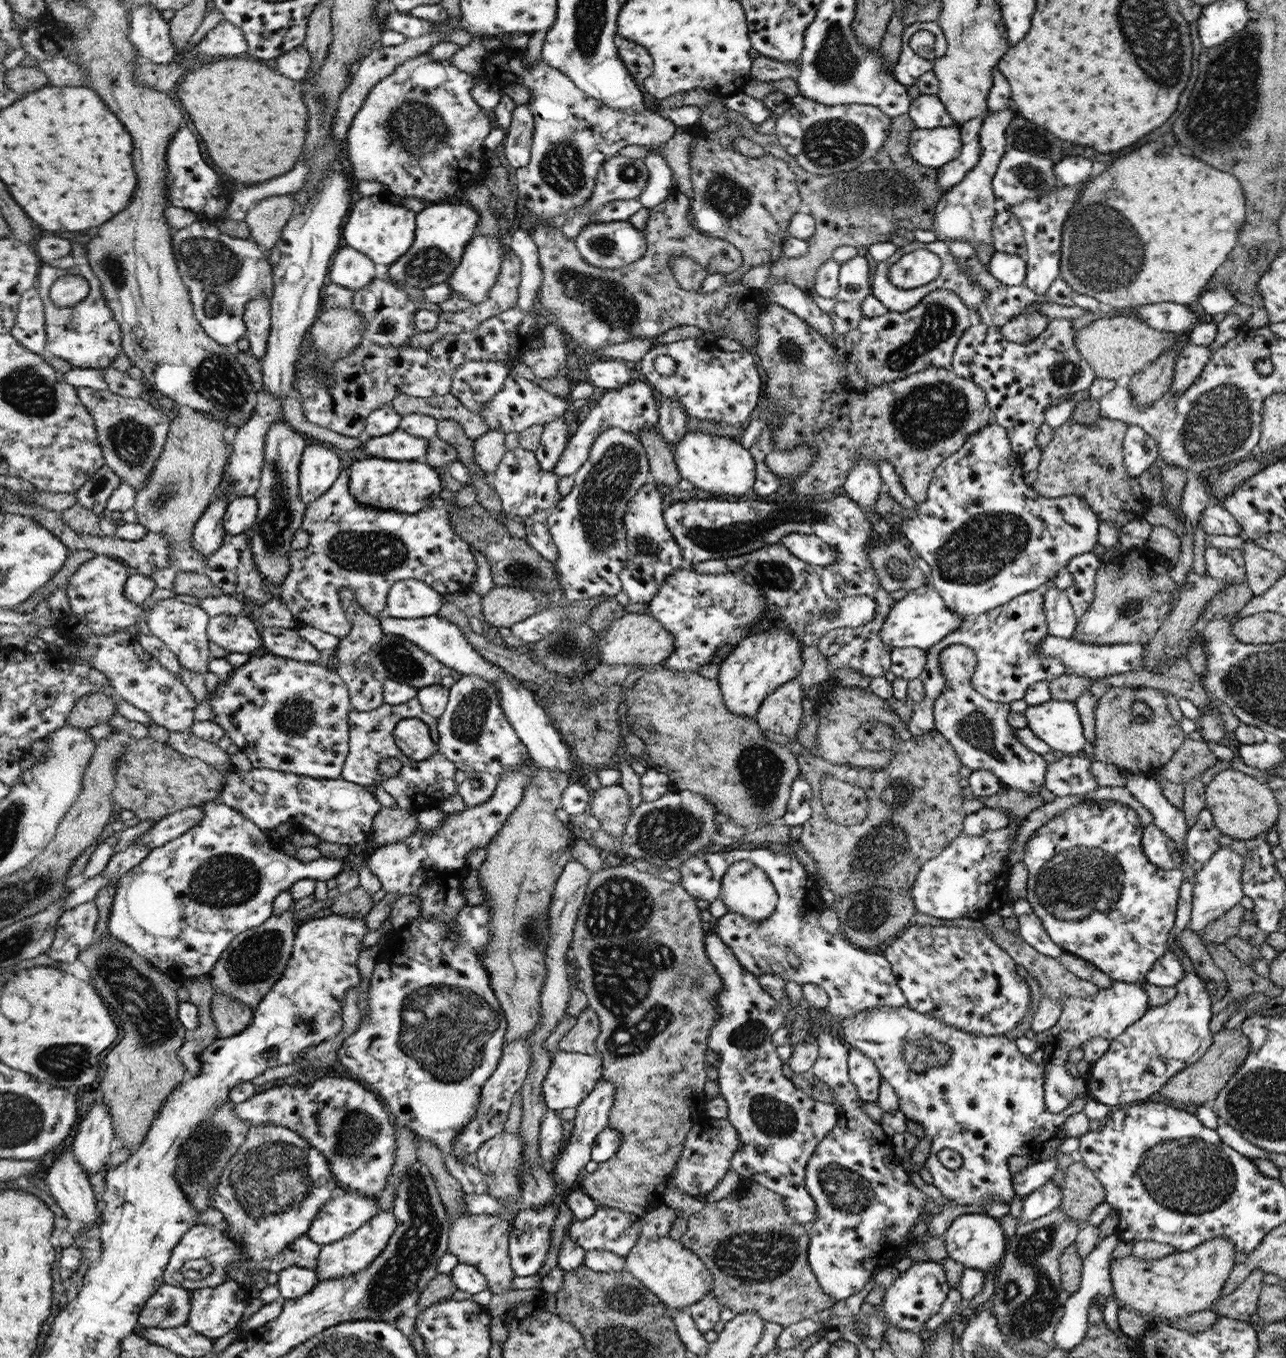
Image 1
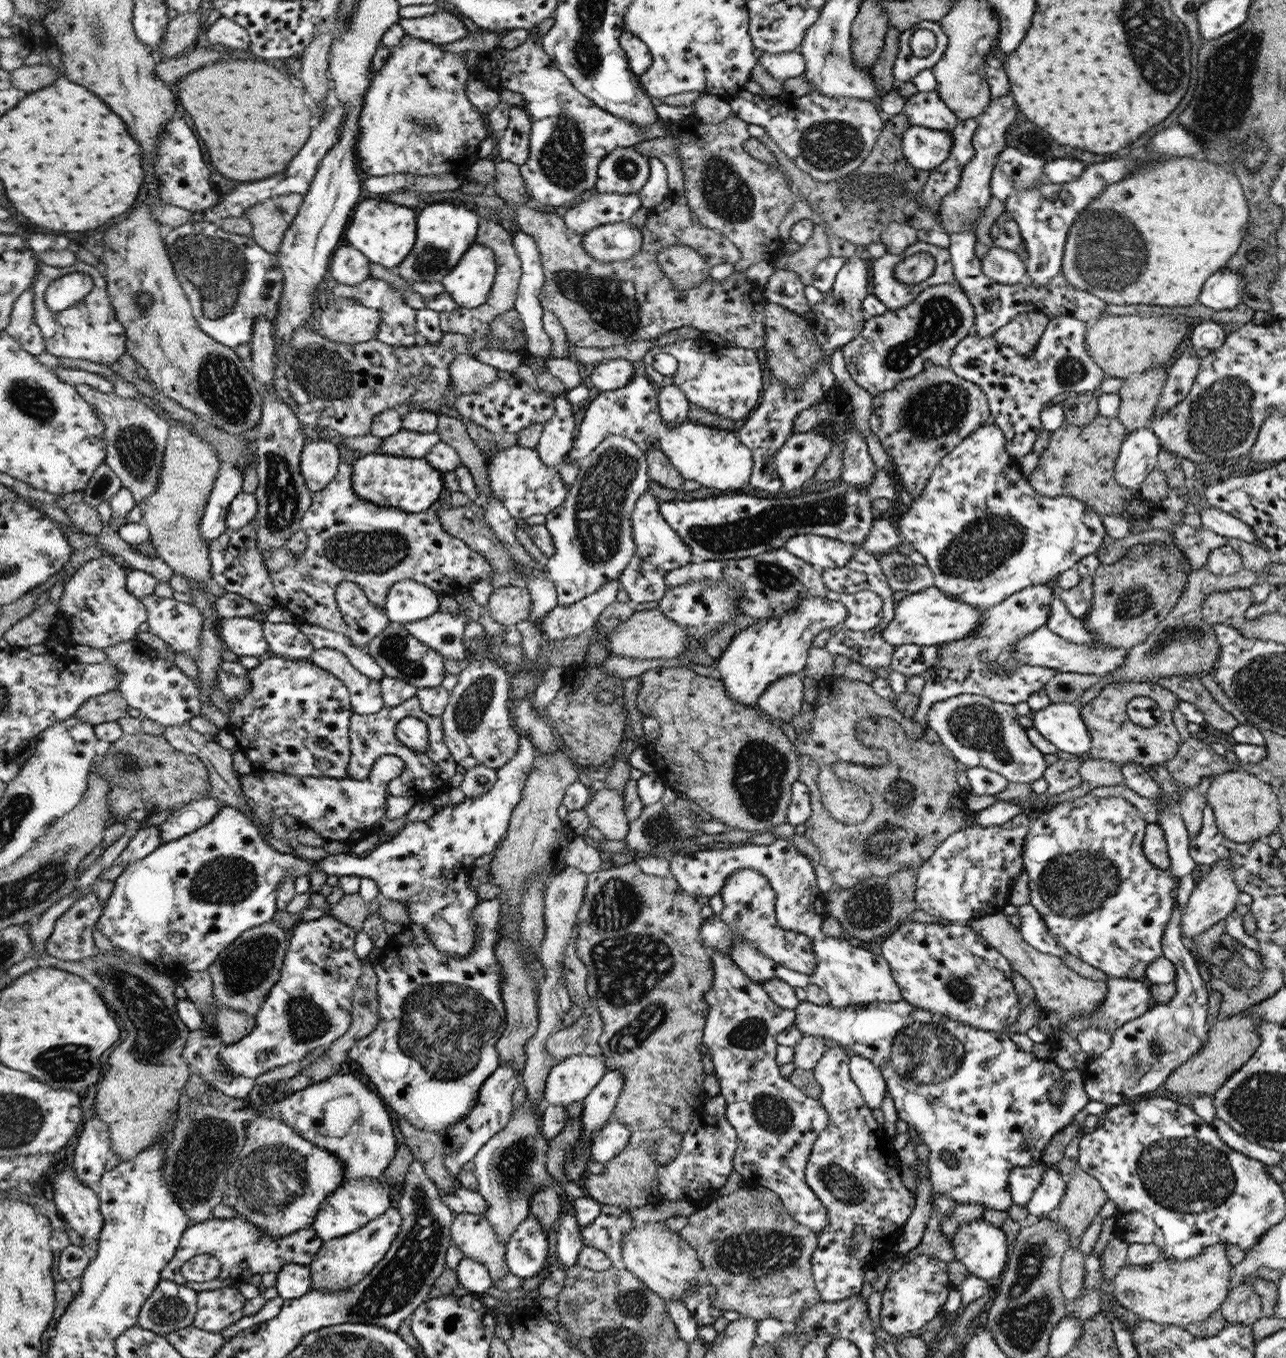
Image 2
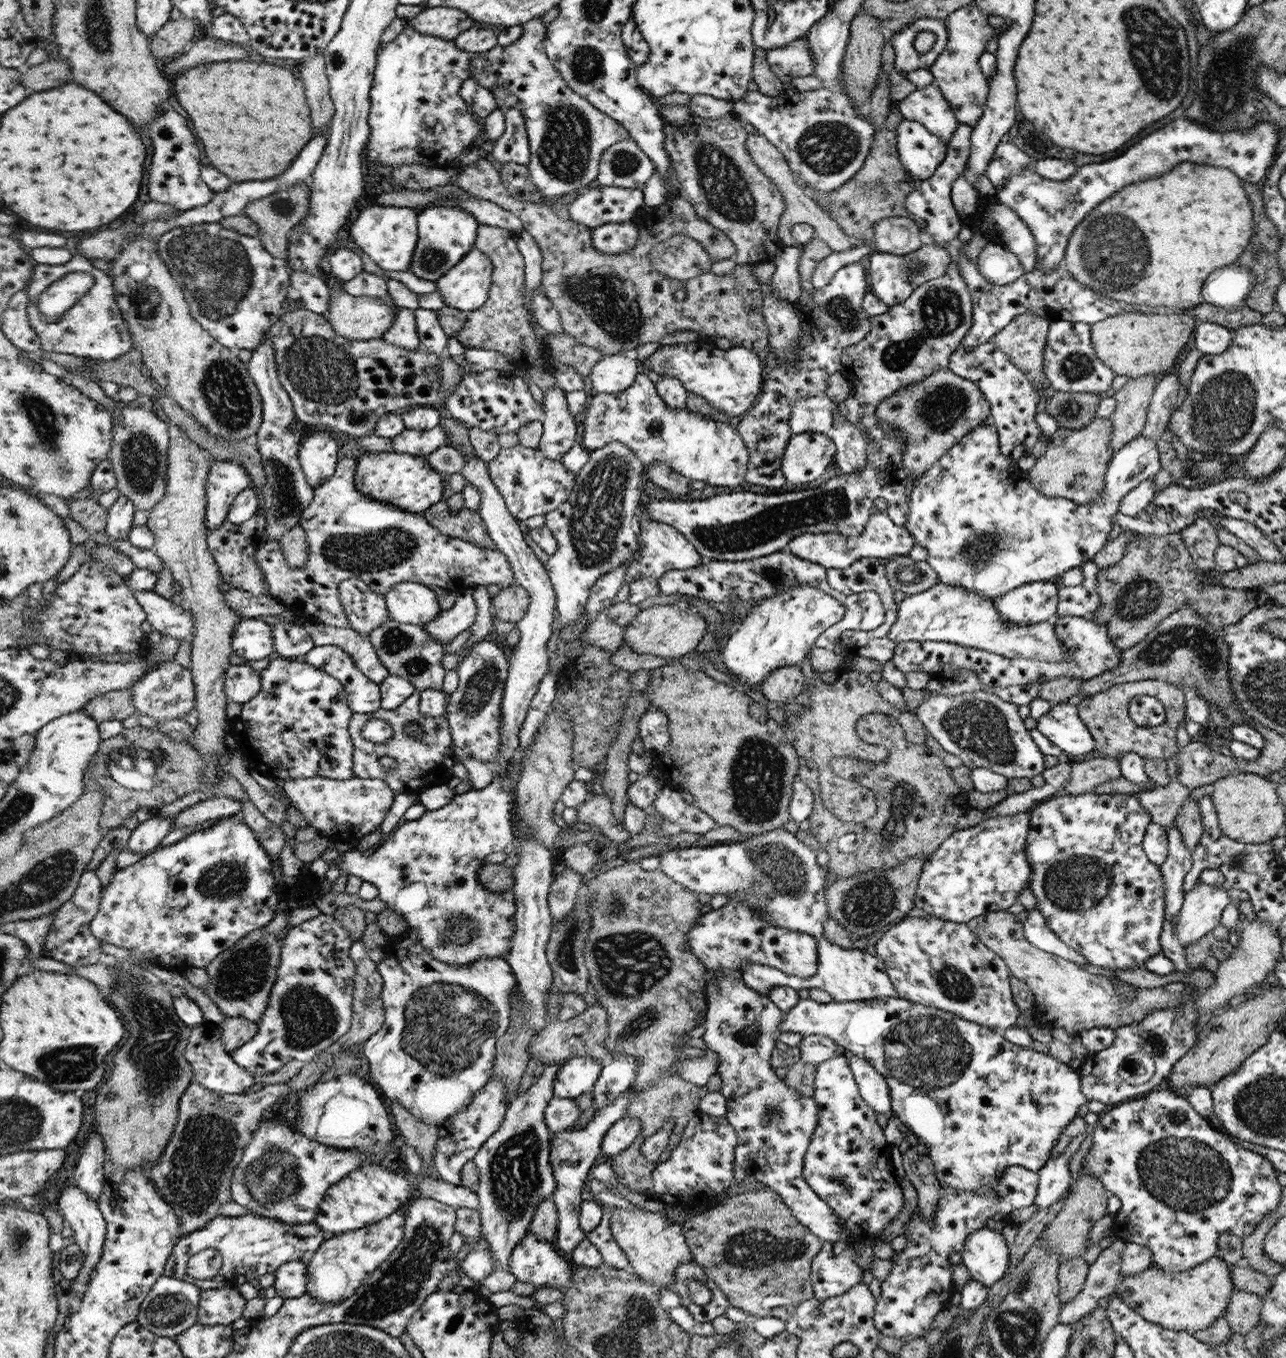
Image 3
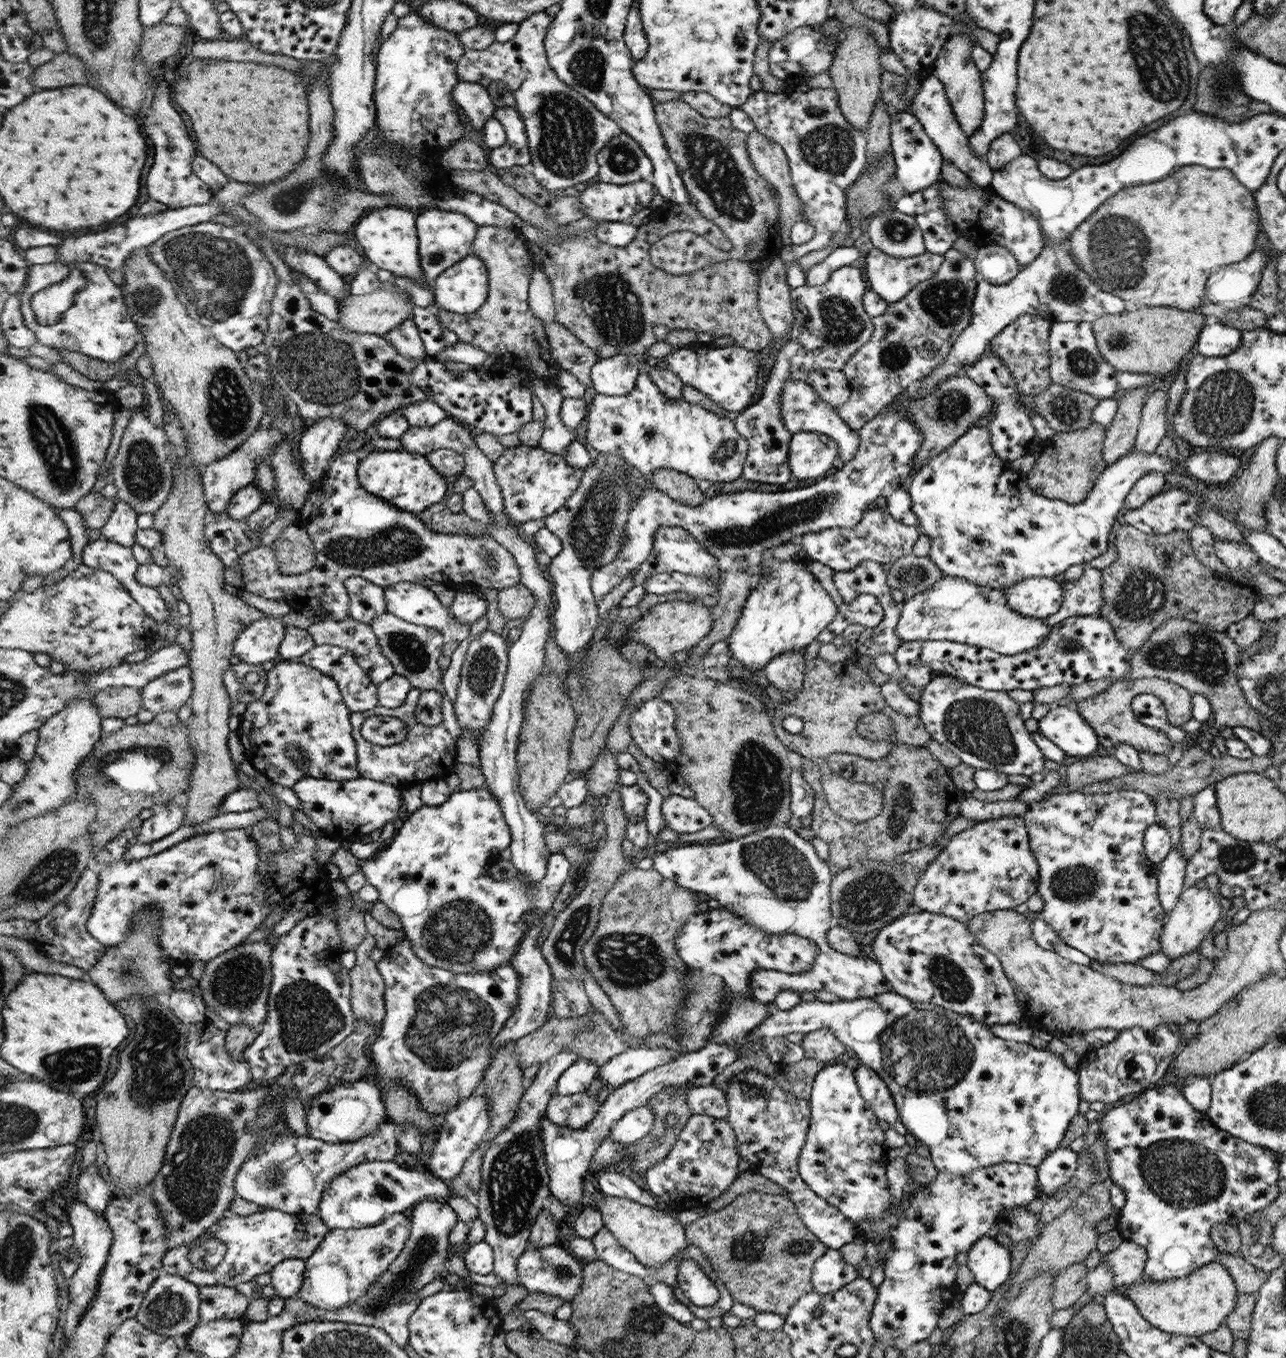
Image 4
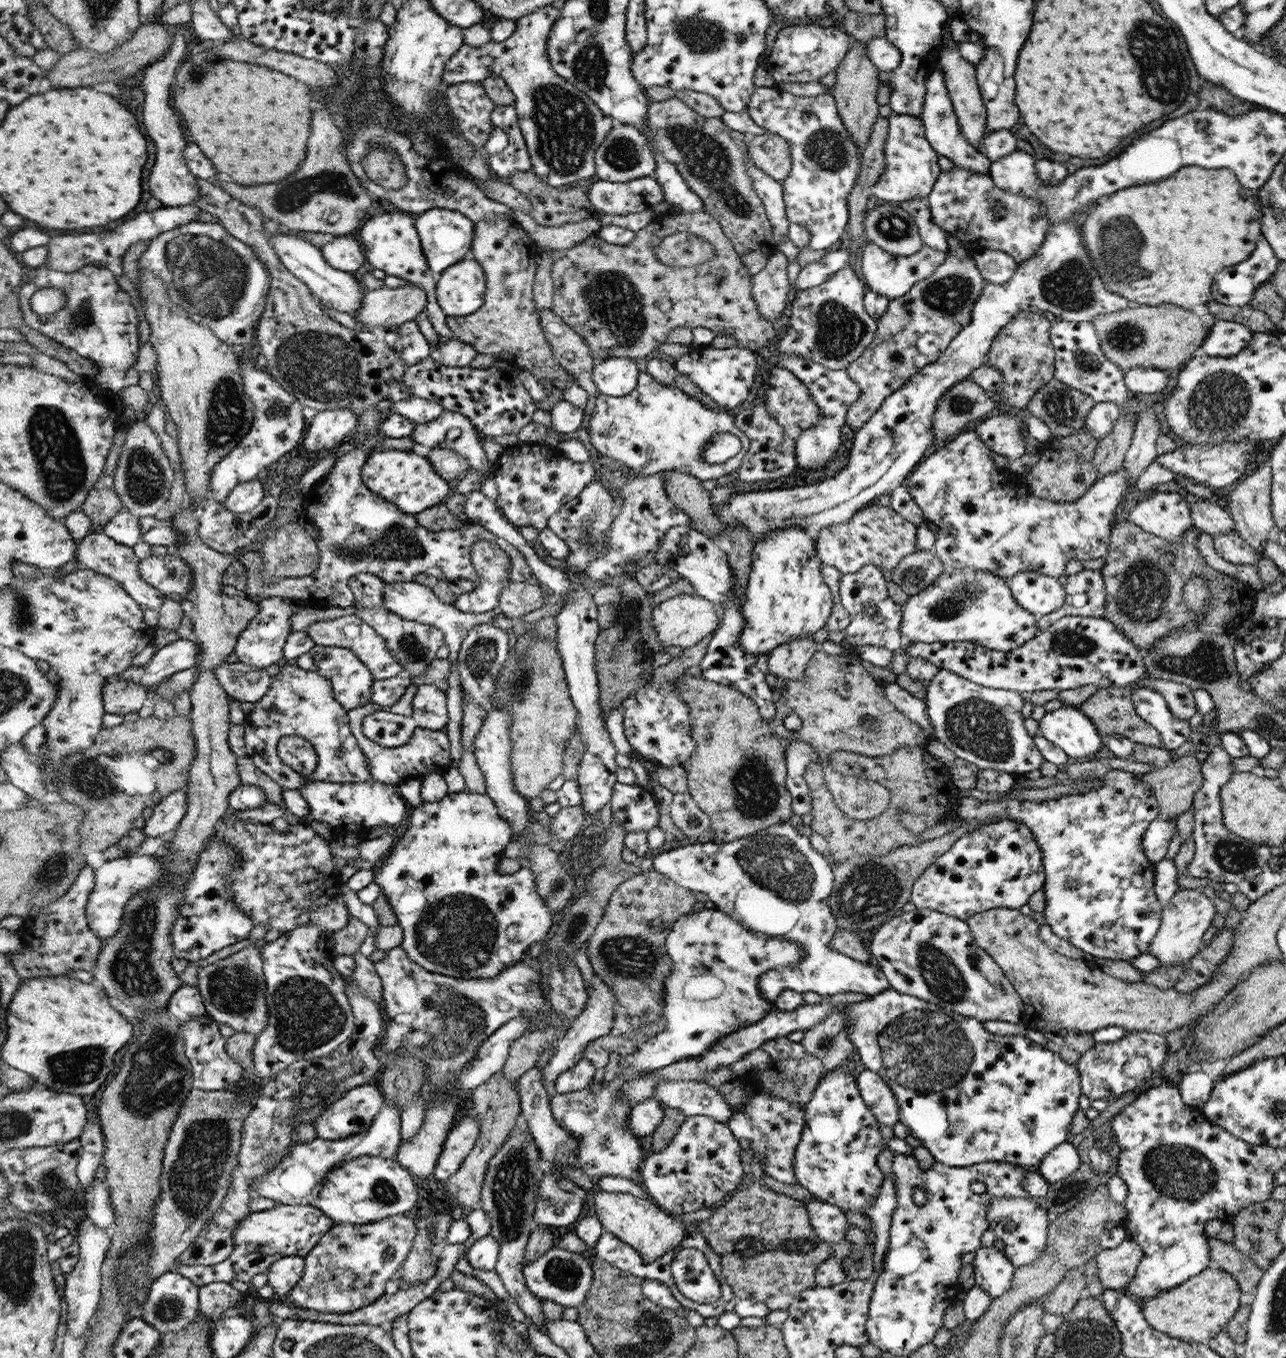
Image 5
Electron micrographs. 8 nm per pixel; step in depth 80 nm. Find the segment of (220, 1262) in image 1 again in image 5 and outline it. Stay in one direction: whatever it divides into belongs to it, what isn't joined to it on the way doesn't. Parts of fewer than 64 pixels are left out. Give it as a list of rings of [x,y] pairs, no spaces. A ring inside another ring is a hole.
[[[280,1205],[264,1212],[250,1213],[238,1226],[234,1232],[235,1246],[230,1257],[226,1261],[212,1267],[201,1265],[184,1266],[176,1264],[173,1272],[194,1282],[196,1286],[204,1286],[212,1282],[232,1282],[238,1280],[250,1284],[252,1278],[257,1274],[267,1272],[274,1262],[282,1257],[290,1255],[308,1256],[318,1241],[333,1228],[335,1222],[329,1215],[311,1205]]]

